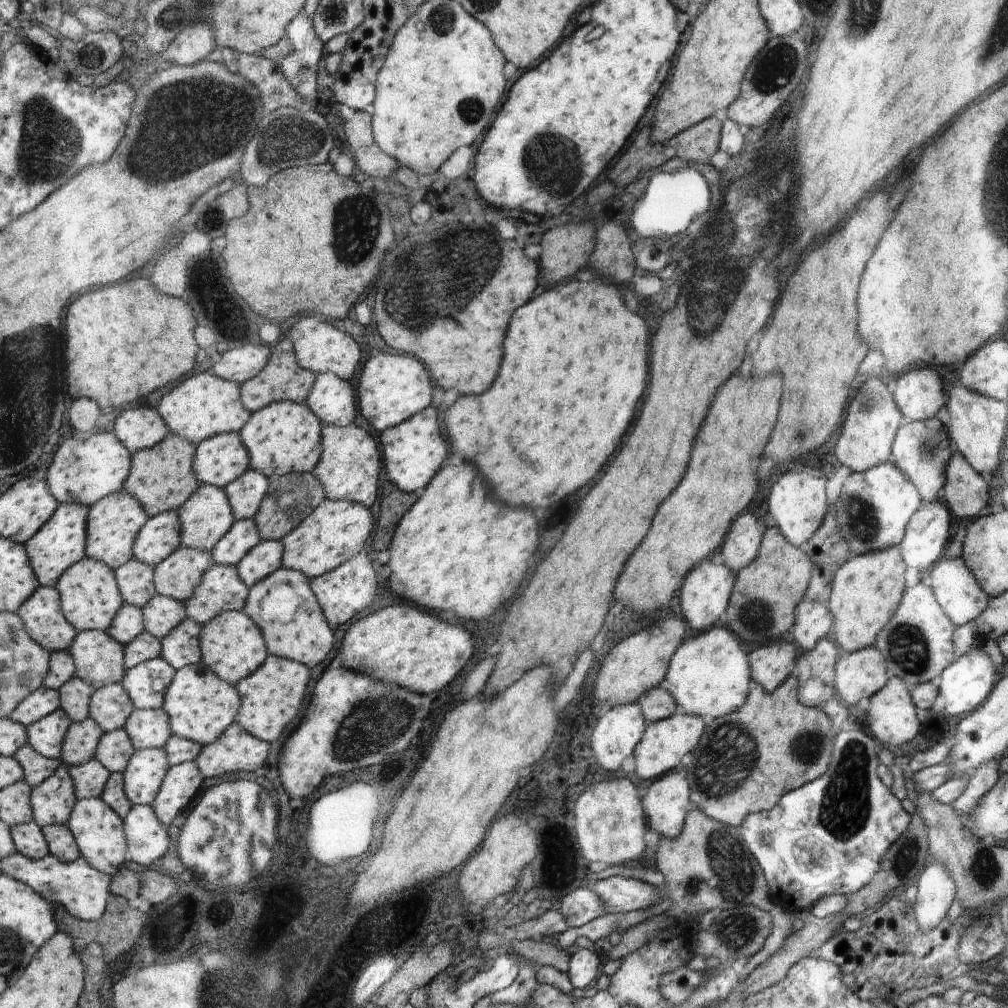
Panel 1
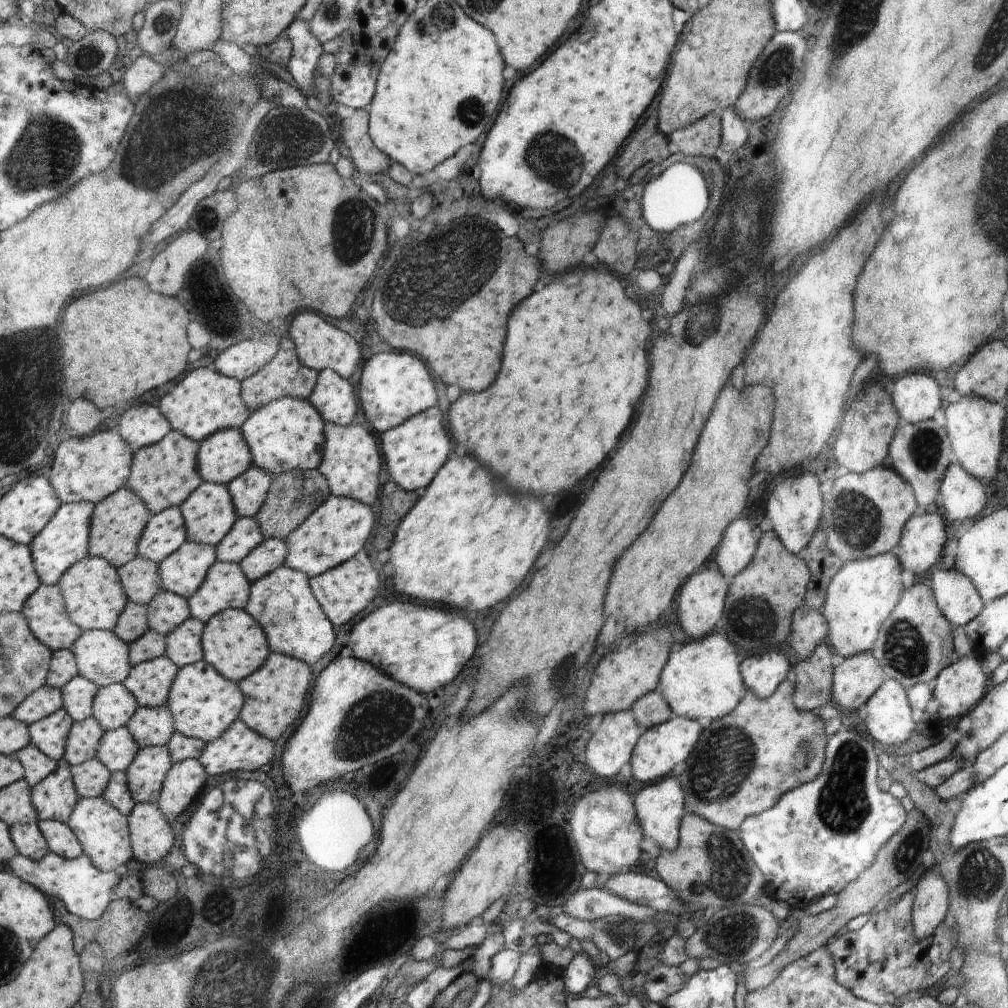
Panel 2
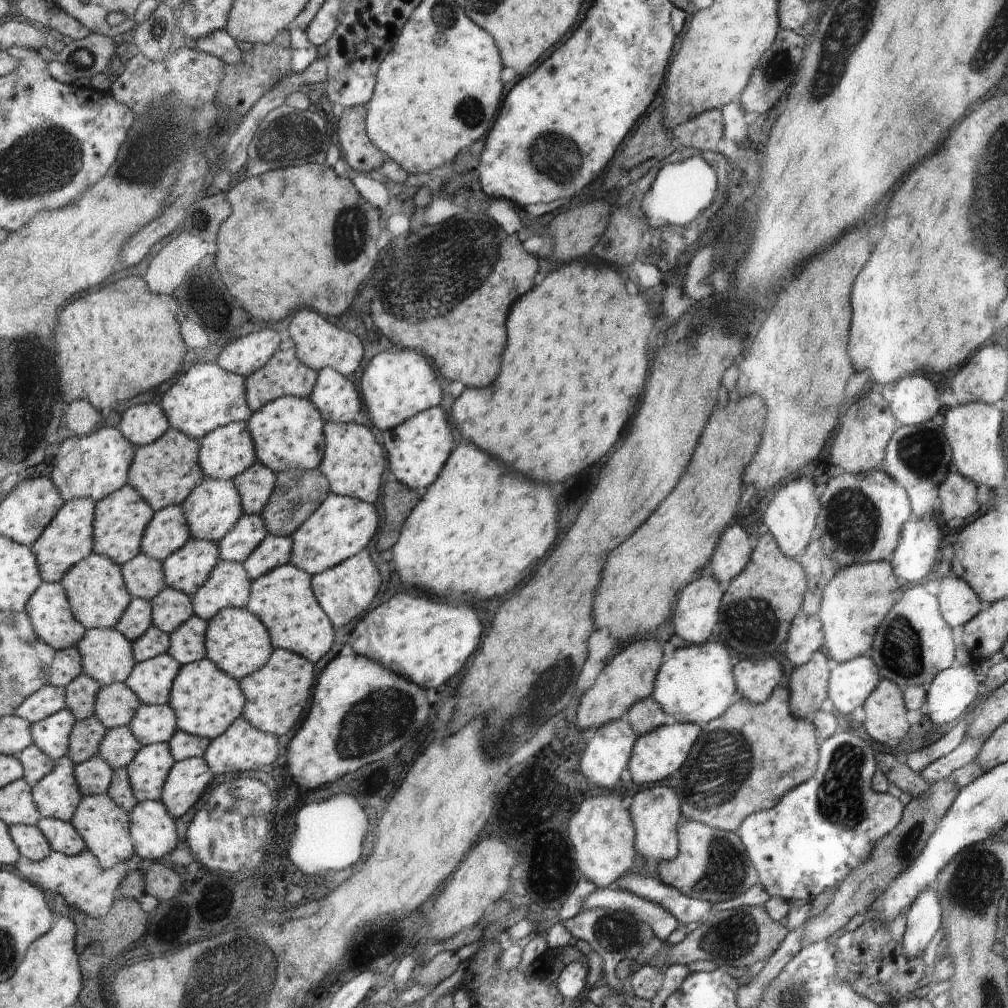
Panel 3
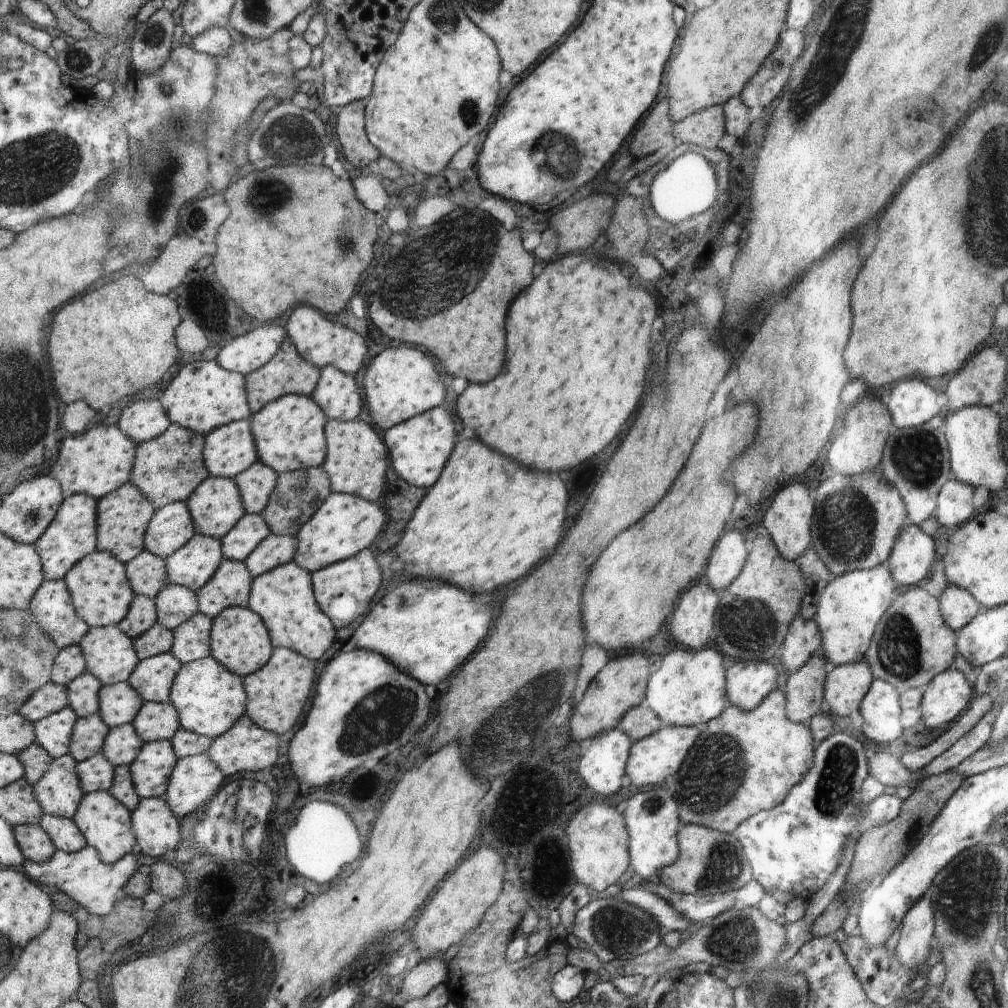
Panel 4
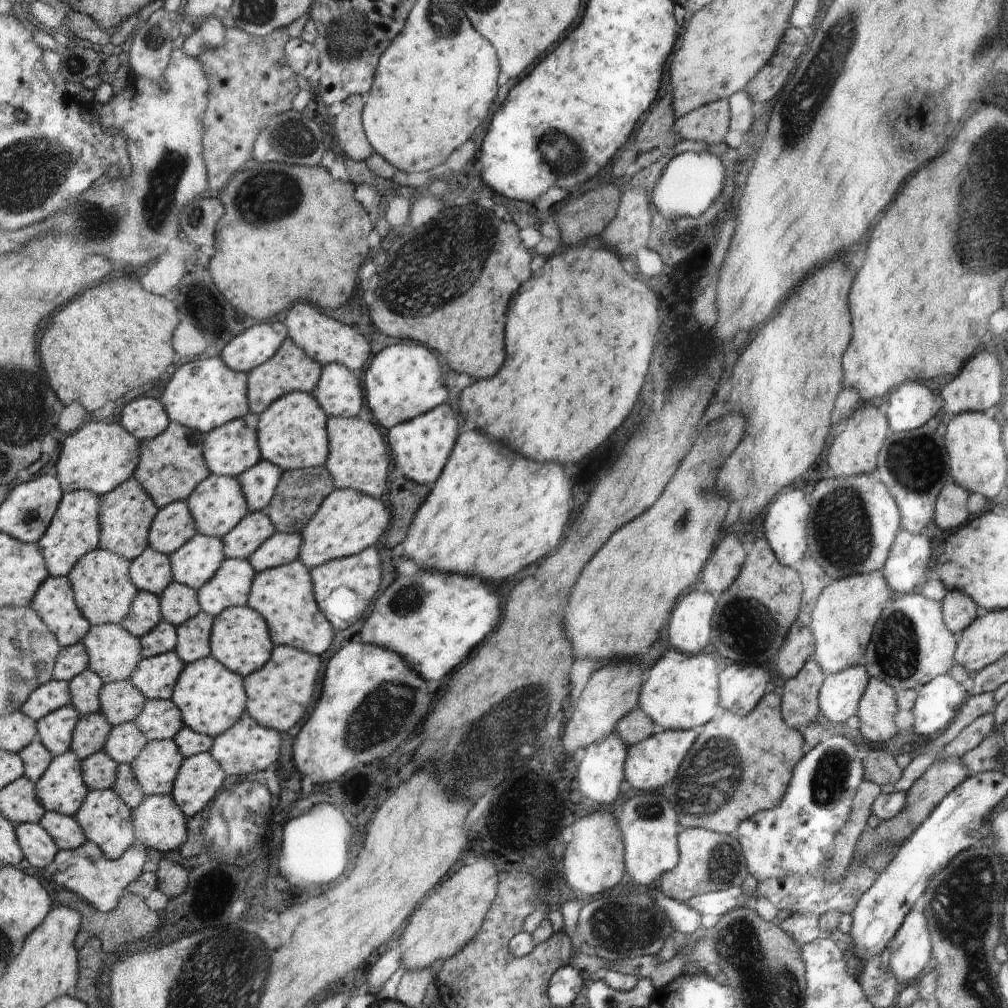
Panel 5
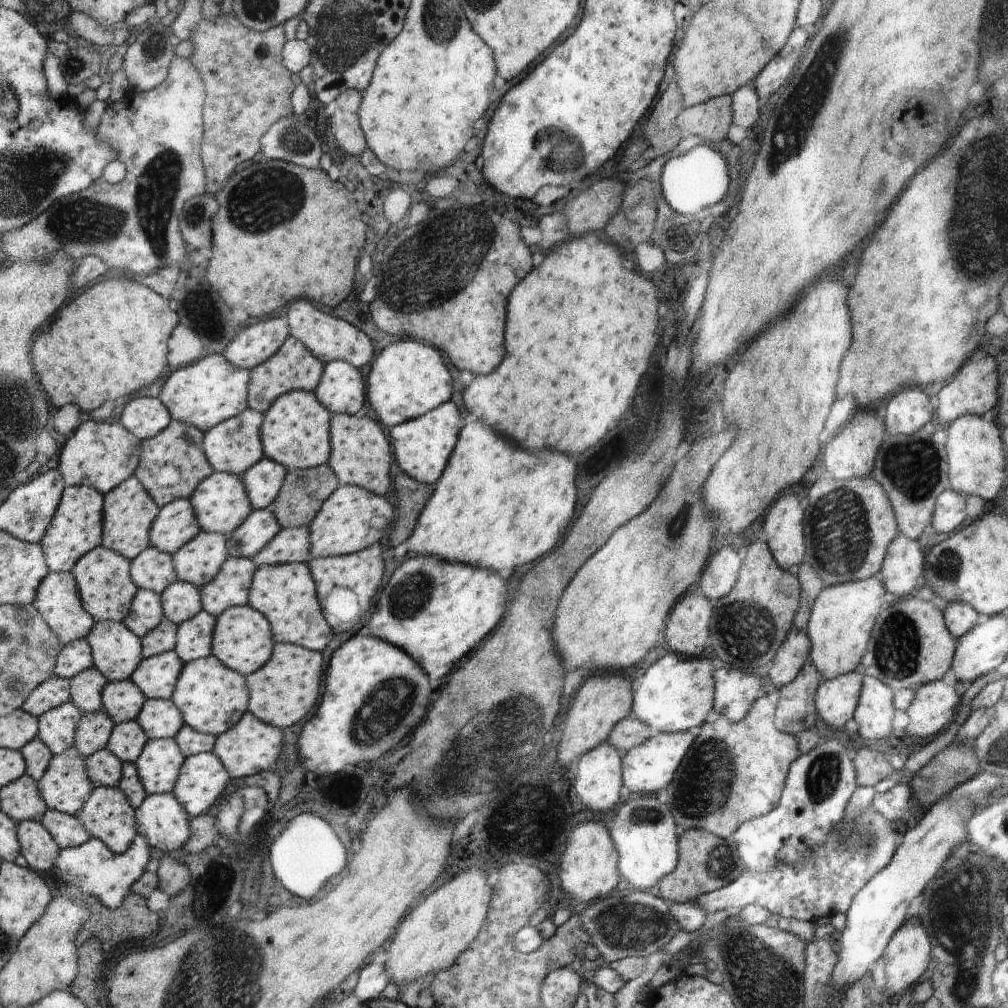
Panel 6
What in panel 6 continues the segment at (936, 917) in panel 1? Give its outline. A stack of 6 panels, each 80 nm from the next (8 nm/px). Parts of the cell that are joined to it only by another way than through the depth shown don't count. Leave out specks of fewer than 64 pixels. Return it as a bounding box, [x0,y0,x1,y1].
[884,916,932,996]

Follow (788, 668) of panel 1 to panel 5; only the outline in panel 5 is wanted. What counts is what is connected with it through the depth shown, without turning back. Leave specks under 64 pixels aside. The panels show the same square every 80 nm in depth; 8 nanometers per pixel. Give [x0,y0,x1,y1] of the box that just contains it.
[722,664,770,714]

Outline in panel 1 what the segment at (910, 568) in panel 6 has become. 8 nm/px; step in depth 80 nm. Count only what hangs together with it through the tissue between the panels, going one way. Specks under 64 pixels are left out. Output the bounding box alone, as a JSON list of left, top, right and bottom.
[898,502,950,575]

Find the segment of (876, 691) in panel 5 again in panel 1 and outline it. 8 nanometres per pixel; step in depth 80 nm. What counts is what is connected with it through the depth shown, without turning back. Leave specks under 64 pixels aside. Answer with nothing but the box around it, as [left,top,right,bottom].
[868,678,927,748]

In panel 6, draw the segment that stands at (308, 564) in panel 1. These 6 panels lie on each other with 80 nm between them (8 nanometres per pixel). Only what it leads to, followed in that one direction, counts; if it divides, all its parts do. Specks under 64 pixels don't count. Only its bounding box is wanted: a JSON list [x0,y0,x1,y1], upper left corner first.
[308,485,394,562]

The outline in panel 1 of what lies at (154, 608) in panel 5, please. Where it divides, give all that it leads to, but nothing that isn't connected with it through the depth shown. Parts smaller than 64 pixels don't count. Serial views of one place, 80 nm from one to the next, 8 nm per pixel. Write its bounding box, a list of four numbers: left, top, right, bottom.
[109,603,146,647]

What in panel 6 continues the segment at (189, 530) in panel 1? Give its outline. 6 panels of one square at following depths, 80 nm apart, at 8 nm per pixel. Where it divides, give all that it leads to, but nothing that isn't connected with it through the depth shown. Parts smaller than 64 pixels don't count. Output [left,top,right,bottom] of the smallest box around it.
[189,471,254,536]

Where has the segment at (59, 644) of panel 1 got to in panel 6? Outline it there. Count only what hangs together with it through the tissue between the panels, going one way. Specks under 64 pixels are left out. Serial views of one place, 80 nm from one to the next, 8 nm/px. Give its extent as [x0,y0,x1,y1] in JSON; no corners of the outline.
[35,572,97,645]

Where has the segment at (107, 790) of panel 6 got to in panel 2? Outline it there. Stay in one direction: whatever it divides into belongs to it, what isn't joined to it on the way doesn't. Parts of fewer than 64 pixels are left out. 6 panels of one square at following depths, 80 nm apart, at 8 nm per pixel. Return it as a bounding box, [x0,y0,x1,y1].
[69,796,135,872]

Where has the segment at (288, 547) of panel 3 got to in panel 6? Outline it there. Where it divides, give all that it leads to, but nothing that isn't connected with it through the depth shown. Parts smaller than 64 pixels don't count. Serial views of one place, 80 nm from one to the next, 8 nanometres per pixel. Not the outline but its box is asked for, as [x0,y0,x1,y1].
[253,528,310,565]

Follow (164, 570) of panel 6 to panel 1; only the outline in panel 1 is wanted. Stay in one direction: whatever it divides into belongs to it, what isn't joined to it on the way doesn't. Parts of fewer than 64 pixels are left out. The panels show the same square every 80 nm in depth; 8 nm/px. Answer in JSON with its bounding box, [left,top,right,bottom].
[117,558,157,607]

